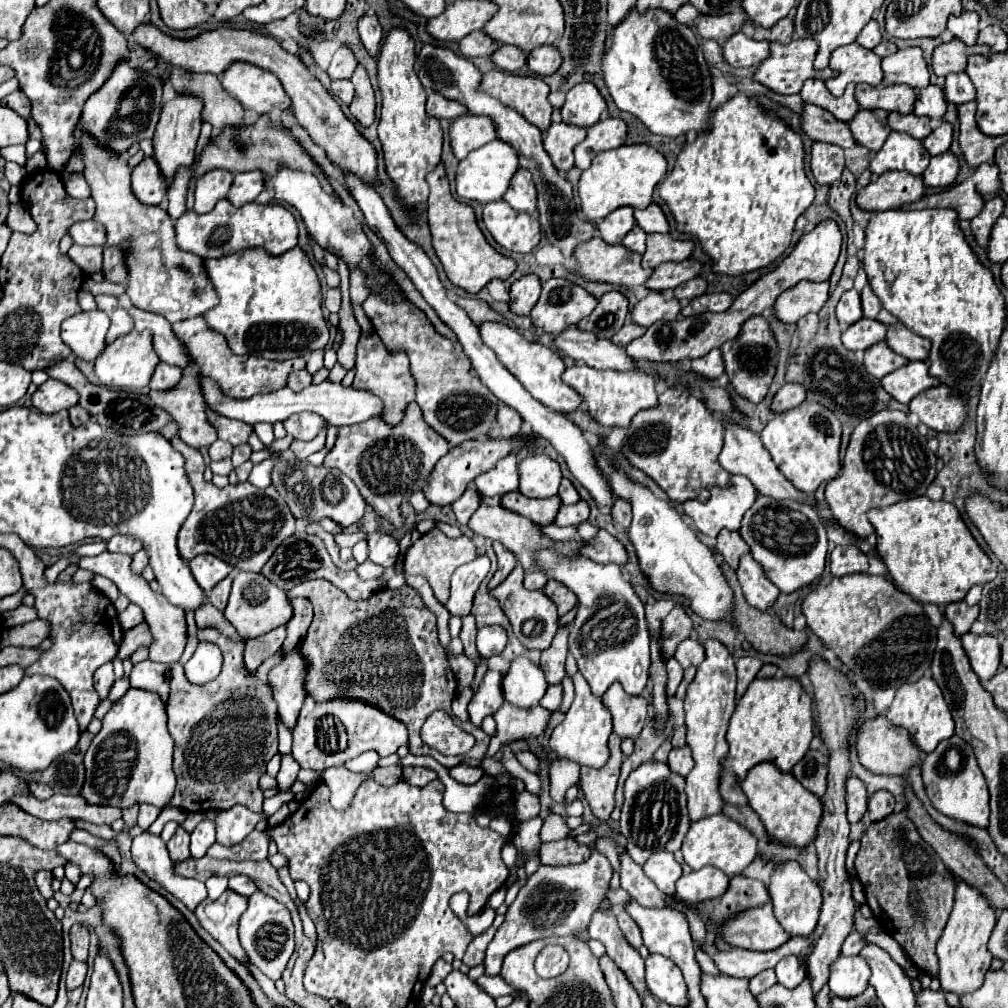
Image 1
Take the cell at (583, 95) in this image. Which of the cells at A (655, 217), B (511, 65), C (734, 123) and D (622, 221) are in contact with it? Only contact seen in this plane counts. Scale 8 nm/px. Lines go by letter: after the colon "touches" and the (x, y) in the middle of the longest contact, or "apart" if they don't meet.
A: apart
B: apart
C: apart
D: apart

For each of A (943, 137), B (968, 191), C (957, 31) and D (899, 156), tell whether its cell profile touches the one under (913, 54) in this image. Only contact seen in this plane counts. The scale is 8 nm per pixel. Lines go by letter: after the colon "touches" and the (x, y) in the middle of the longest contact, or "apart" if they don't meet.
A: apart
B: apart
C: apart
D: apart

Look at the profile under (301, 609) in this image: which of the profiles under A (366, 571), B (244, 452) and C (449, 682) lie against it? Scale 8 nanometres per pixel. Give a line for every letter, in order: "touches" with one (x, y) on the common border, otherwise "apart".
A: apart
B: apart
C: touches (312, 614)

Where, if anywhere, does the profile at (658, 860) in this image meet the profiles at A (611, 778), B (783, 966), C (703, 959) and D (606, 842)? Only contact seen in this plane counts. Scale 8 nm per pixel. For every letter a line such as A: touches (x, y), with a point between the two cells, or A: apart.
A: apart
B: apart
C: apart
D: apart

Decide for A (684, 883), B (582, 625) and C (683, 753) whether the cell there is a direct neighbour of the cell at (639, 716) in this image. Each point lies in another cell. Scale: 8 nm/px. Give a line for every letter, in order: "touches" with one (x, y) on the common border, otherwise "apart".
A: apart
B: touches (623, 689)
C: apart

